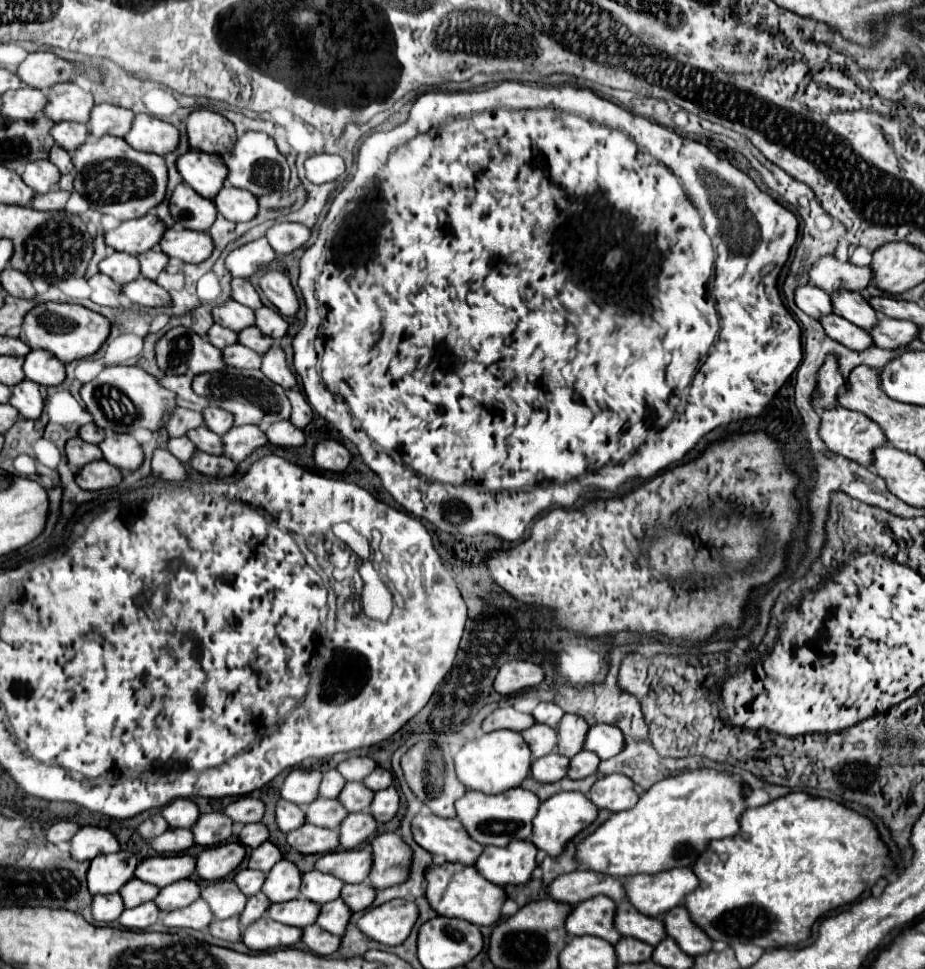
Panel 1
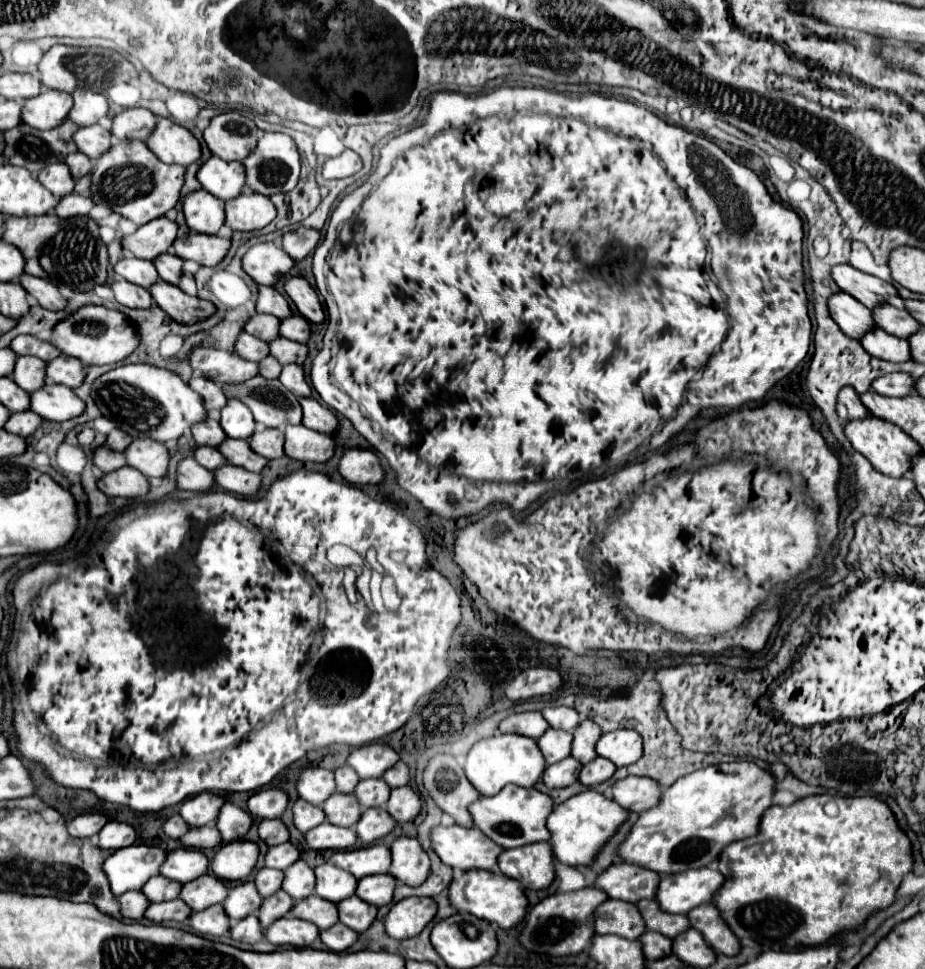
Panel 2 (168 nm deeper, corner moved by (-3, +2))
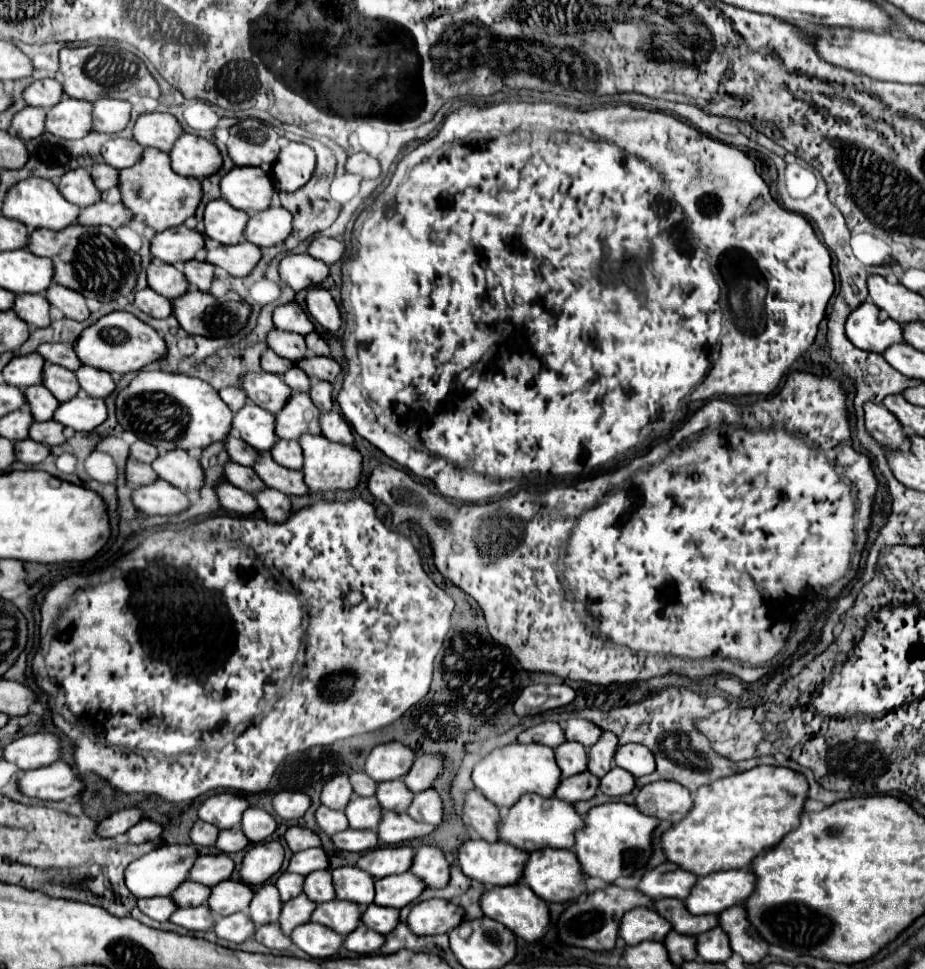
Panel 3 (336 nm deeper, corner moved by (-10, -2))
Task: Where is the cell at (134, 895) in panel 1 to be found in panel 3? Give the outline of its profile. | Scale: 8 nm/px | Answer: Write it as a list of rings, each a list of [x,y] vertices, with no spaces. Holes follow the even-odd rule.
[[[185,880],[175,892],[173,892],[173,900],[179,908],[191,908],[191,906],[201,906],[205,904],[207,896],[211,894],[211,890],[203,884],[197,884],[193,880]]]

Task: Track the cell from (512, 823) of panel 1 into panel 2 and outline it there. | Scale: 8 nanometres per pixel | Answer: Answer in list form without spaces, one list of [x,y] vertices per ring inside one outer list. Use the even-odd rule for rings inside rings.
[[[508,784],[496,796],[480,796],[476,802],[468,806],[468,812],[472,814],[474,826],[480,828],[490,840],[494,840],[502,848],[516,848],[532,842],[544,842],[550,838],[546,830],[546,818],[552,812],[552,808],[554,804],[548,794],[542,794],[536,788],[520,788]]]

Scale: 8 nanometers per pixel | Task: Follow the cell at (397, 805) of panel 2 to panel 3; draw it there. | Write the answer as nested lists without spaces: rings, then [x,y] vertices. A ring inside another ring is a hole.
[[[425,790],[415,794],[407,814],[417,822],[427,822],[437,826],[443,820],[443,800],[437,790]]]

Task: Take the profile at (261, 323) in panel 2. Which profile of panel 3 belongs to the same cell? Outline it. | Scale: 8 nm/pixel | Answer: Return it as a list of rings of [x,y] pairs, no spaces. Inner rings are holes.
[[[279,328],[271,330],[269,332],[269,338],[267,338],[267,344],[271,350],[275,350],[279,356],[287,358],[287,360],[301,360],[307,352],[307,346],[305,346],[305,338],[301,334],[295,334],[295,332],[283,332]]]

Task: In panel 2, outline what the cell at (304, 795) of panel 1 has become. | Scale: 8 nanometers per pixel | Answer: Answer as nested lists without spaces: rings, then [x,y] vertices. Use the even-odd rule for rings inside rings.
[[[314,766],[314,768],[306,768],[298,782],[296,782],[296,790],[298,796],[314,806],[320,806],[328,796],[334,794],[334,772]]]

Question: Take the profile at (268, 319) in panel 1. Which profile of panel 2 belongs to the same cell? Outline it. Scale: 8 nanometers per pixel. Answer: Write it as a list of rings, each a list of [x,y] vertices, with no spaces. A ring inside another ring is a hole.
[[[292,314],[284,320],[280,320],[280,336],[304,344],[310,338],[310,324],[302,316]]]

